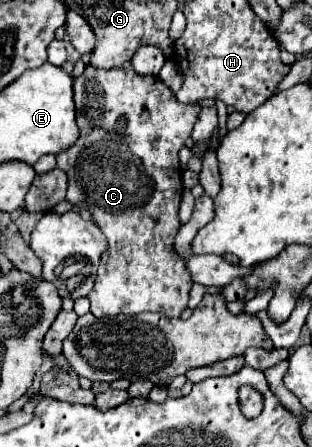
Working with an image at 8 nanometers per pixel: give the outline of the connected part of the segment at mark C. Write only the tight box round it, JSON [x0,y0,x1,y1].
[57,62,201,318]

